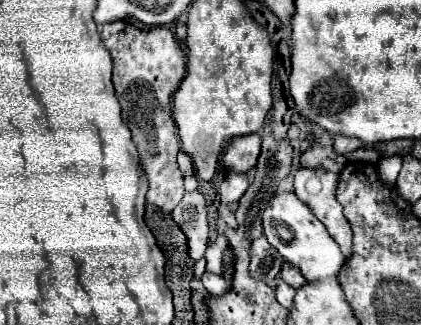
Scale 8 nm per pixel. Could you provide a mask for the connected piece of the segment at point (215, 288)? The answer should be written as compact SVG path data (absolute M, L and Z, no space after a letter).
M205 272L201 281L203 286L207 288L207 292L213 294L213 296L221 296L221 294L227 292L227 284L225 284L225 280L223 280L221 276L217 276L217 274Z

